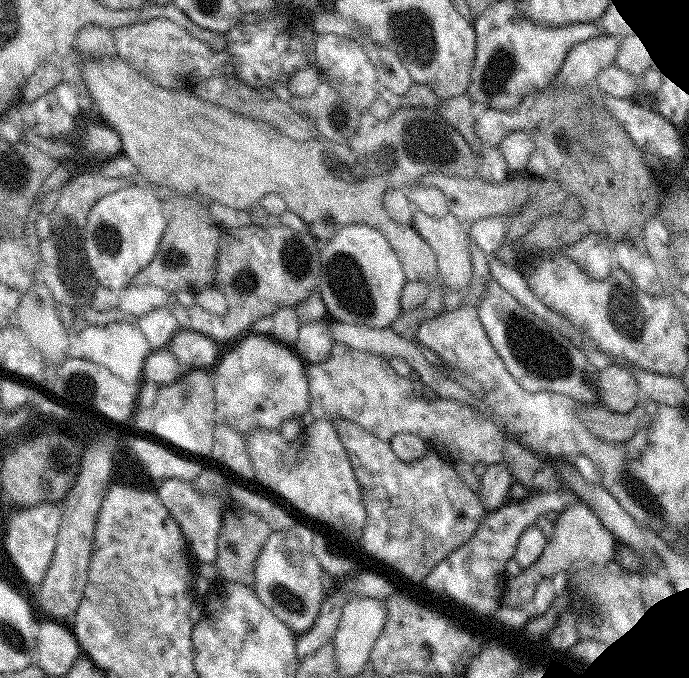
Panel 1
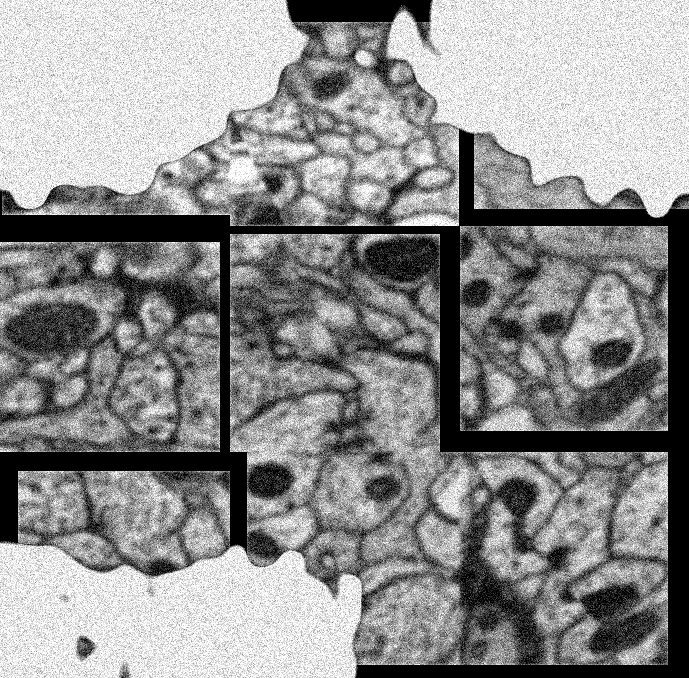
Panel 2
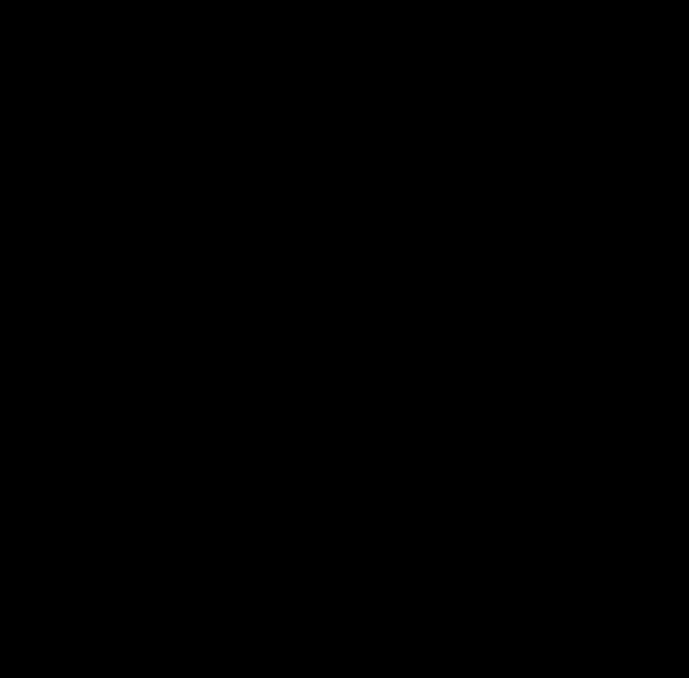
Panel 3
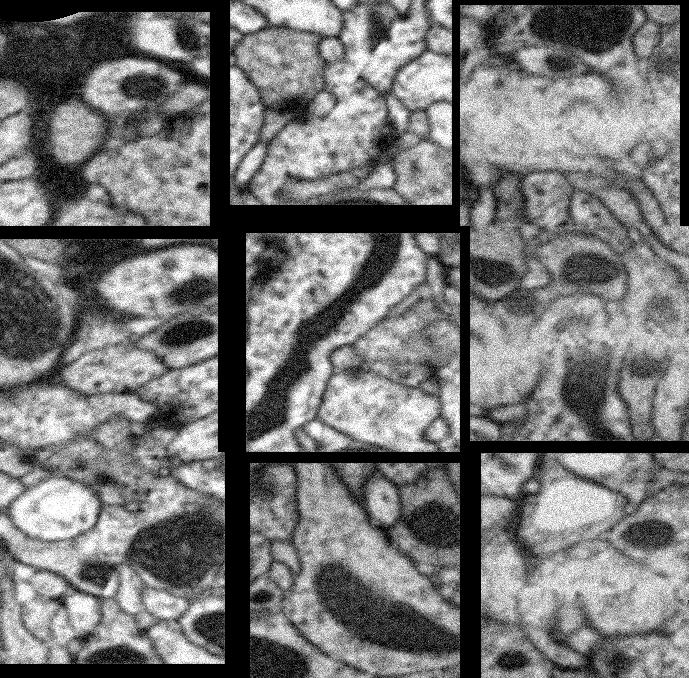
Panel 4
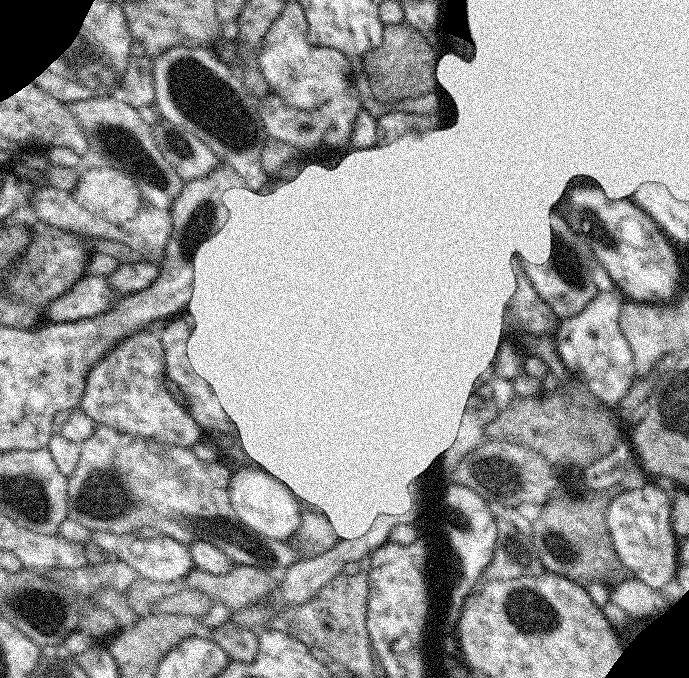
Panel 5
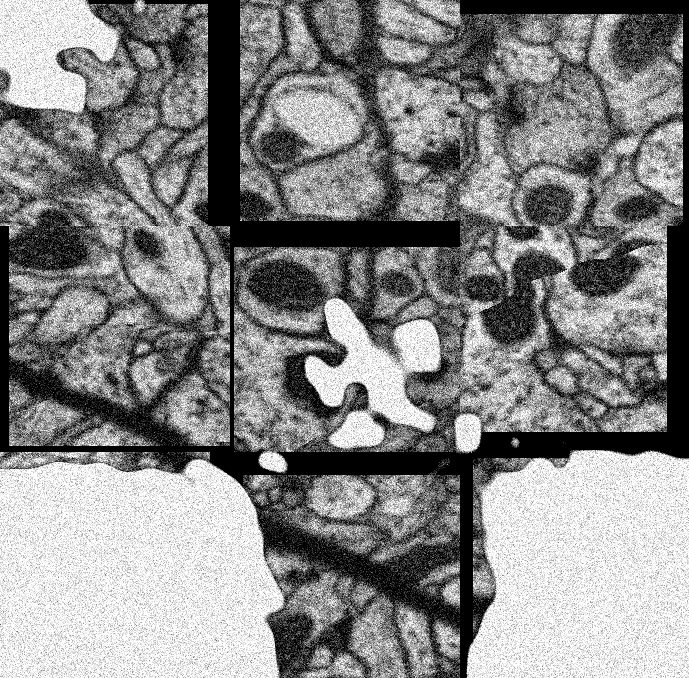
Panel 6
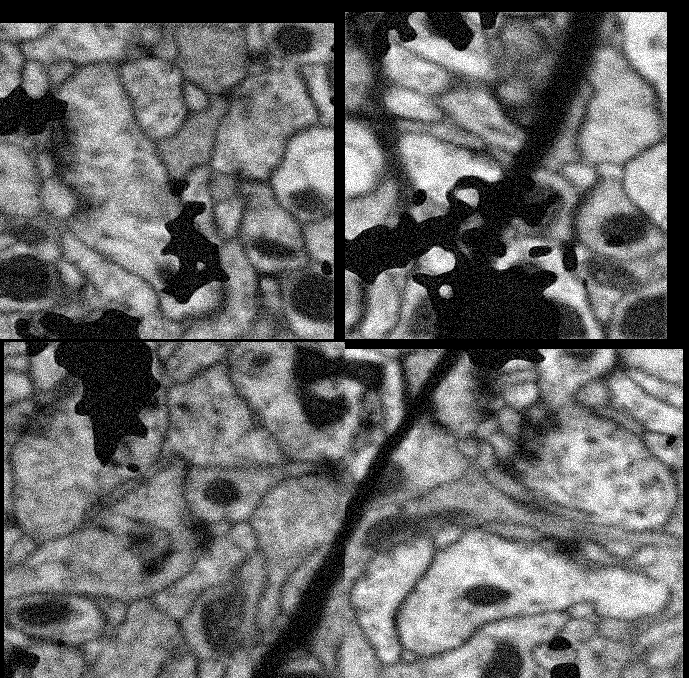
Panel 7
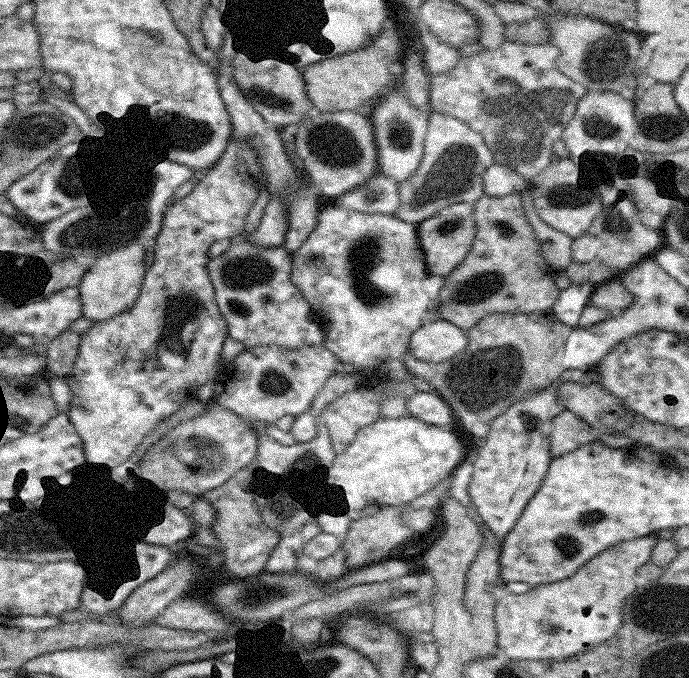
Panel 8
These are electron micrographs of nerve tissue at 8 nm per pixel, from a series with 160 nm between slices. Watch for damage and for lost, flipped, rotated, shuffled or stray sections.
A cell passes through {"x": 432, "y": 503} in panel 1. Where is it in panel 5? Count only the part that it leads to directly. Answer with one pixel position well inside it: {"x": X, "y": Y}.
{"x": 129, "y": 278}

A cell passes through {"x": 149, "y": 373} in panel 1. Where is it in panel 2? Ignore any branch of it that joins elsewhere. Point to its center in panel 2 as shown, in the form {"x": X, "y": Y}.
{"x": 466, "y": 401}

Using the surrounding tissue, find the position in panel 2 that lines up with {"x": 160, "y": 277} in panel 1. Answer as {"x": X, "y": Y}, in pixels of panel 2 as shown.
{"x": 547, "y": 349}

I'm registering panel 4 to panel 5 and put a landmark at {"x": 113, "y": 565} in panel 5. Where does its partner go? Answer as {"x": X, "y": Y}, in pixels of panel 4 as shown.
{"x": 132, "y": 616}

